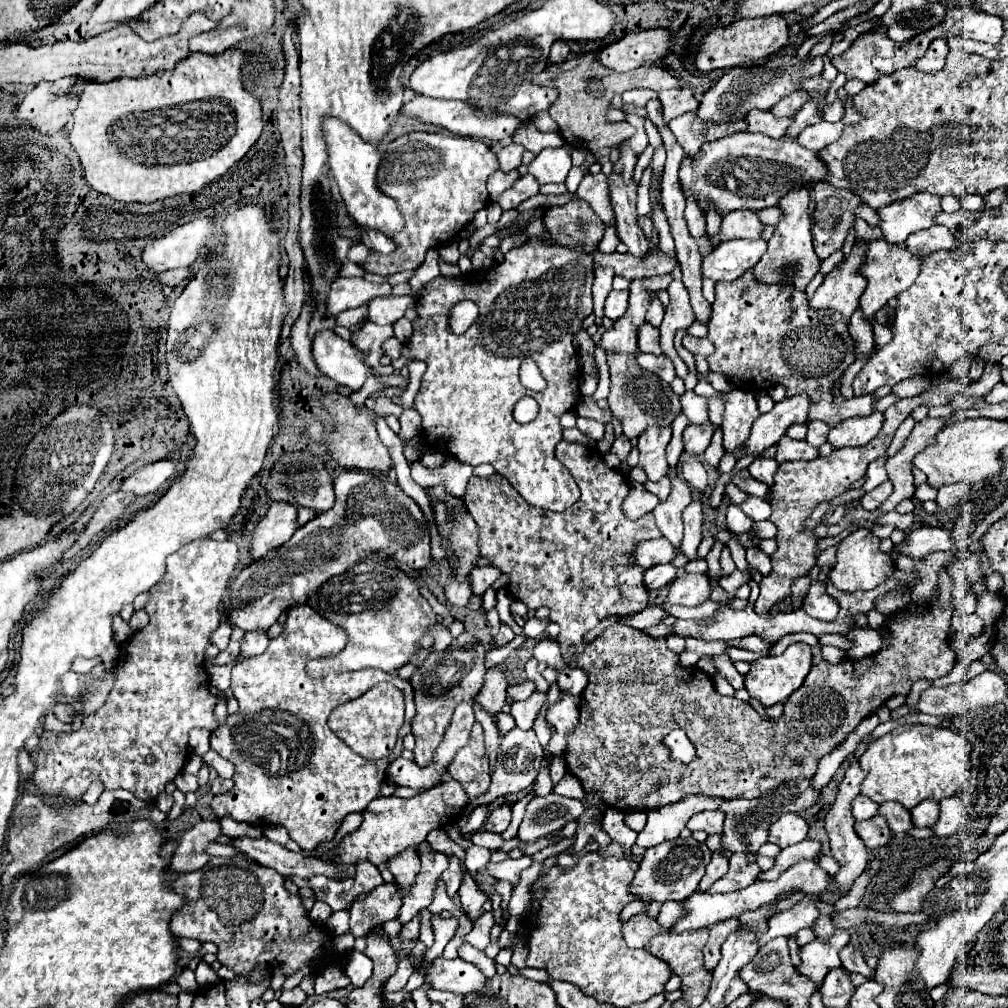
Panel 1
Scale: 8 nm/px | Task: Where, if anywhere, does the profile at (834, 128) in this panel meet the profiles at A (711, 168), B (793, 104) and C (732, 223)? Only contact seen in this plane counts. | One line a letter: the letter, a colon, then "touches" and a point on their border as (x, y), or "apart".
A: touches (805, 147)
B: apart
C: apart

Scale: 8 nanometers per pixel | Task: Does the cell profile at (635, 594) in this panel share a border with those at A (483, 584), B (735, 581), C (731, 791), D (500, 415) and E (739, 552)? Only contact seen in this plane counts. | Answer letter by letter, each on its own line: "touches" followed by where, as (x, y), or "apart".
A: touches (496, 568)
B: apart
C: touches (579, 655)
D: touches (541, 507)
E: apart

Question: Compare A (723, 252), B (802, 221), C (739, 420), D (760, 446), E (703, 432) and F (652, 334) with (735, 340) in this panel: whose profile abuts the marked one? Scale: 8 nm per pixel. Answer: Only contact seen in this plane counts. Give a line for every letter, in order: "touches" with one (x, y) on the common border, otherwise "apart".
A: touches (736, 278)
B: touches (775, 283)
C: touches (744, 389)
D: touches (808, 399)
E: apart
F: apart

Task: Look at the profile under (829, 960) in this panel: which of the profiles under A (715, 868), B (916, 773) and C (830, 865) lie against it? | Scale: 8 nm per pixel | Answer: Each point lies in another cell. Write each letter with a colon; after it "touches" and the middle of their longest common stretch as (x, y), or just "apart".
A: apart
B: apart
C: apart

